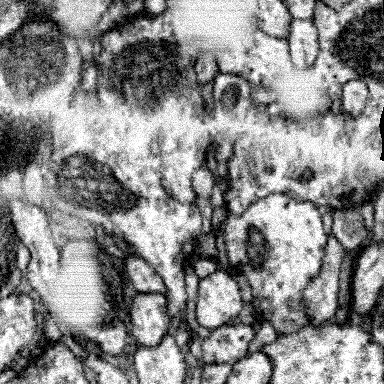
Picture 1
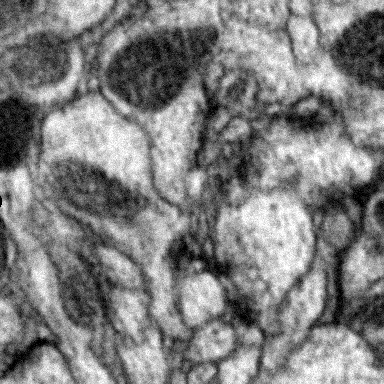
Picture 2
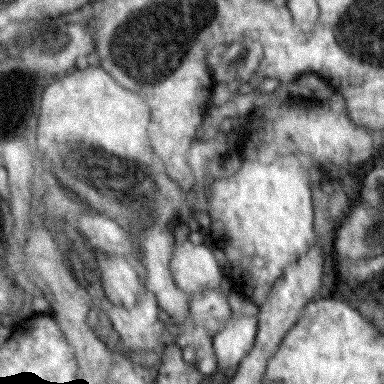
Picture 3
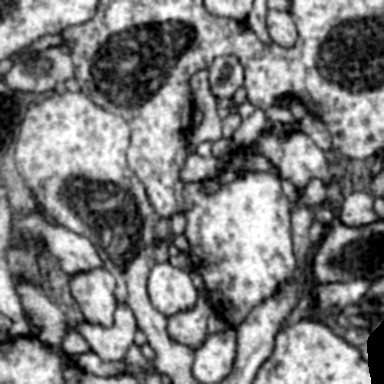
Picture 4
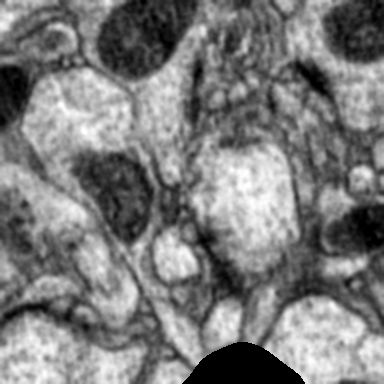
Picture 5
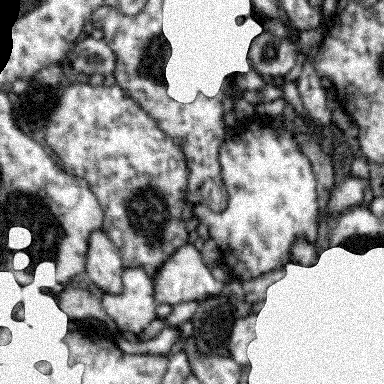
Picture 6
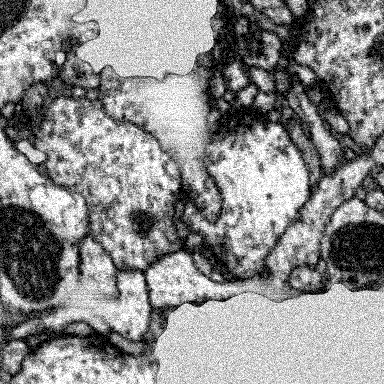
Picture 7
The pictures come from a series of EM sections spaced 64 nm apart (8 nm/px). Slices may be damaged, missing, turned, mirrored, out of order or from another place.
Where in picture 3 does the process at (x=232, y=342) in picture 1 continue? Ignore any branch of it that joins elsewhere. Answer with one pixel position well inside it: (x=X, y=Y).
(x=209, y=308)

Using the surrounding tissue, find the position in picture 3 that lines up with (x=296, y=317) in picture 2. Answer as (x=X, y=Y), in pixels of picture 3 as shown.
(x=293, y=294)

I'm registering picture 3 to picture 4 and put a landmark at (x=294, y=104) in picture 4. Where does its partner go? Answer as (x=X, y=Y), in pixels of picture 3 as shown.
(x=314, y=79)

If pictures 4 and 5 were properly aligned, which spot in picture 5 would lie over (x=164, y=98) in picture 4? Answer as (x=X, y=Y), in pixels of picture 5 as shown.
(x=170, y=70)

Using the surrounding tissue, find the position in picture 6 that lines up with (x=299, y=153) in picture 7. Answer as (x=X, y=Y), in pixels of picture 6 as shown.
(x=310, y=156)

